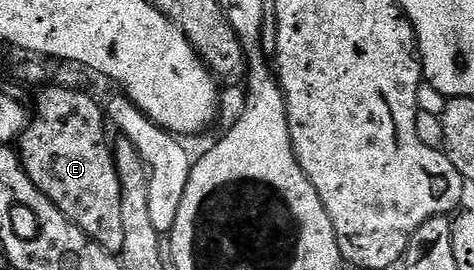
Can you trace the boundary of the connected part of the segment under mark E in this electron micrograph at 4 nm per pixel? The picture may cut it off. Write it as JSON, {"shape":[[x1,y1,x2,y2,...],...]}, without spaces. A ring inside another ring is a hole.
{"shape":[[53,86,53,88,44,87,43,93,39,96,39,101,33,104,33,115,29,123,27,123,26,130,23,131,22,136,17,141,17,153,20,162,23,164,24,170,27,172,29,178,36,184,40,190,47,195,59,209,73,221,85,234,89,234,89,238,93,238,103,248,107,249,112,254,122,253,125,246,125,229,123,220,121,218,121,182,117,178,117,166,115,165,115,153,113,151,112,137,107,137,107,127,109,121,105,115,101,104,98,104,91,96,86,96,86,91,77,88,62,88,60,86]]}

